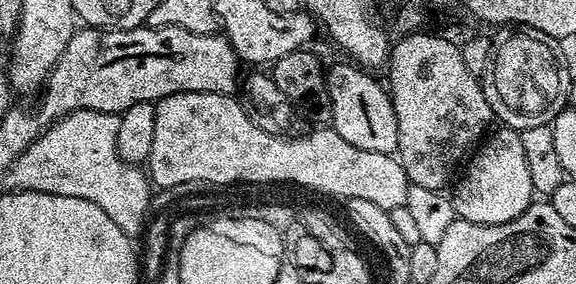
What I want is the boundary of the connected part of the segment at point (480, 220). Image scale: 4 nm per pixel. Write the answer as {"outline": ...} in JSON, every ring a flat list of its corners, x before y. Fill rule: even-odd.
{"outline":[[494,129,478,145,464,170,456,179,457,191,451,194,453,213,458,218,471,220,475,224,503,224,507,220,515,220,515,216,523,213,530,202,534,201,535,191,527,159,523,157,523,140,518,131]]}

